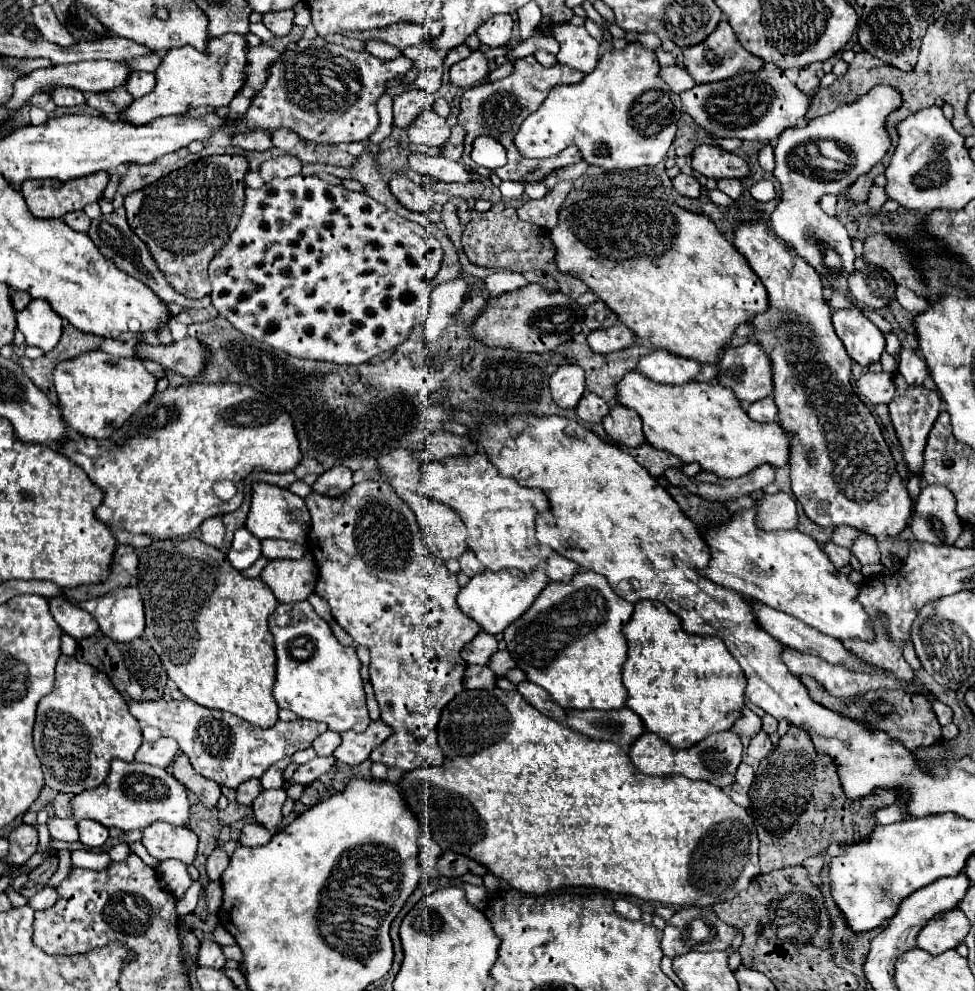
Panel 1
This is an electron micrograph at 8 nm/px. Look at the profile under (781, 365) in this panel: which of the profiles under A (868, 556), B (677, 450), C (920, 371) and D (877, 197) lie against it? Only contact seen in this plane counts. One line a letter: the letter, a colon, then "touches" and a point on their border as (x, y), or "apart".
A: touches (869, 534)
B: touches (788, 437)
C: apart
D: apart

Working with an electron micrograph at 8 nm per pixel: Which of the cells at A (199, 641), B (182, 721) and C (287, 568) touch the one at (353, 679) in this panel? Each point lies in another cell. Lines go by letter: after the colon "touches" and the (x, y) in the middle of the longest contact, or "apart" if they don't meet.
A: touches (275, 656)
B: touches (316, 720)
C: touches (292, 602)

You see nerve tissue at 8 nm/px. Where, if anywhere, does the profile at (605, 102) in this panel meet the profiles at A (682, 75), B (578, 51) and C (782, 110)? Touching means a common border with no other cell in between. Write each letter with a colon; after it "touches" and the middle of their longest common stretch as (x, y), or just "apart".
A: touches (666, 82)
B: touches (595, 66)
C: touches (681, 102)

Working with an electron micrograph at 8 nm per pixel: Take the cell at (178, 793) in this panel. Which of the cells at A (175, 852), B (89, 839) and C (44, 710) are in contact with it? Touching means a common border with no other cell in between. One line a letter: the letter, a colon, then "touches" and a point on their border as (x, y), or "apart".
A: touches (166, 822)
B: touches (94, 820)
C: touches (107, 774)

